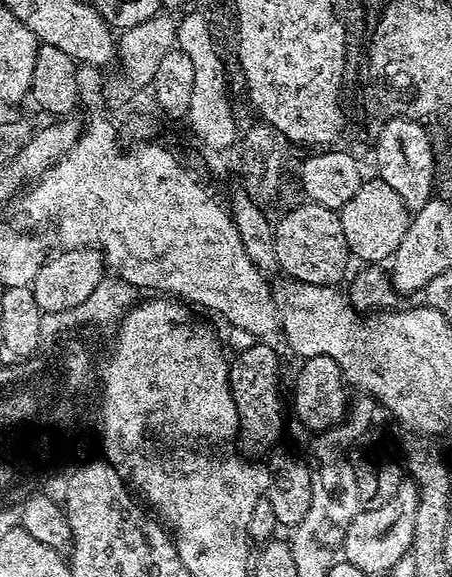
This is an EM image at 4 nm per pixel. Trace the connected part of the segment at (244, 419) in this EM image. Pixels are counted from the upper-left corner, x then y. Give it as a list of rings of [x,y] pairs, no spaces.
[[[254,341],[249,348],[238,350],[229,363],[229,391],[237,410],[239,447],[246,456],[268,456],[280,444],[277,442],[285,423],[281,416],[281,367],[276,353],[265,343],[268,342]]]

